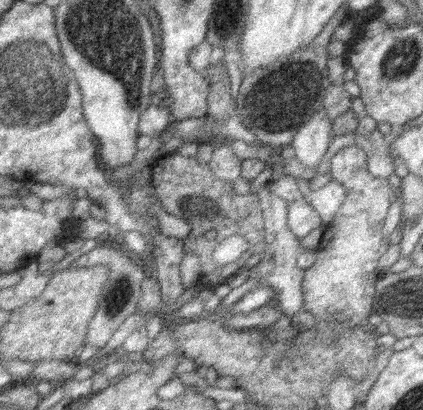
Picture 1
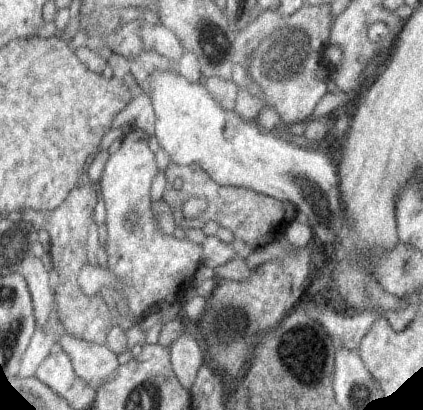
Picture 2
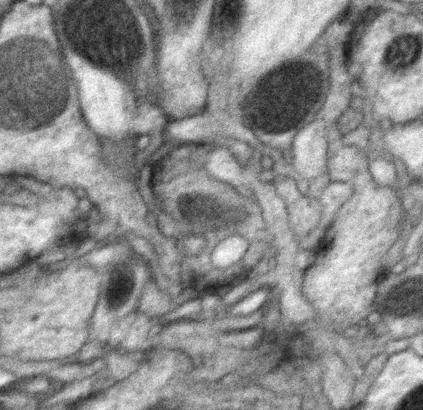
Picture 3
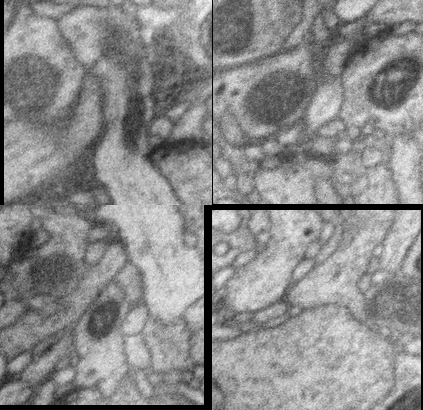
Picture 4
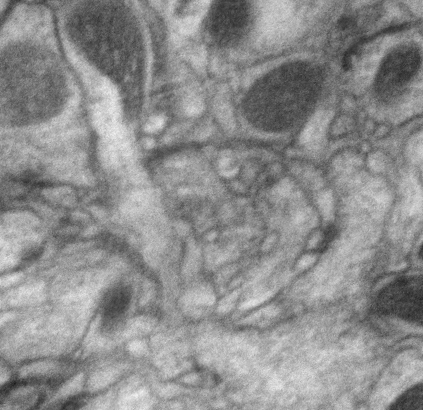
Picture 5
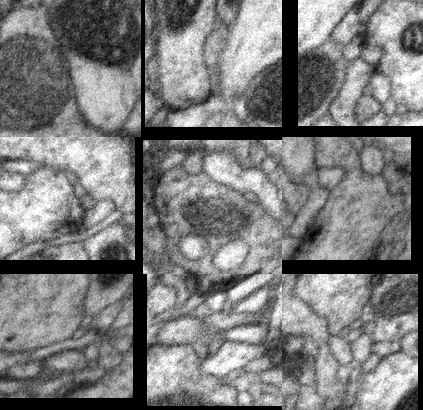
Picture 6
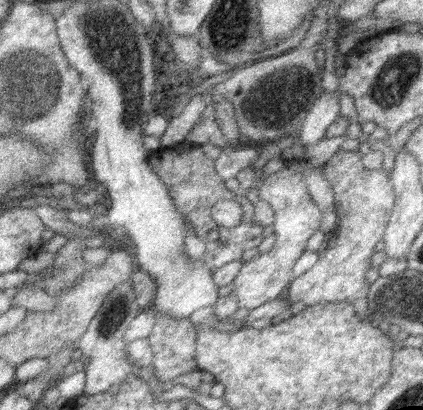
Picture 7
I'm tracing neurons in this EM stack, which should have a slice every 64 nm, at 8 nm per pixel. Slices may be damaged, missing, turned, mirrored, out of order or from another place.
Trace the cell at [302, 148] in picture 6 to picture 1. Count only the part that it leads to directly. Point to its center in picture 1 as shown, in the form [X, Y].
[311, 146]

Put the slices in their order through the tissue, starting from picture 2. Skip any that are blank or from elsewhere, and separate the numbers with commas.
2, 4, 7, 5, 1, 3, 6

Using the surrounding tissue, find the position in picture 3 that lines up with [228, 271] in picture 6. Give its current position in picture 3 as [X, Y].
[226, 269]

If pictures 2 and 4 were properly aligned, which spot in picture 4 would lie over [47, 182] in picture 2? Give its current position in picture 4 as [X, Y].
[325, 329]

